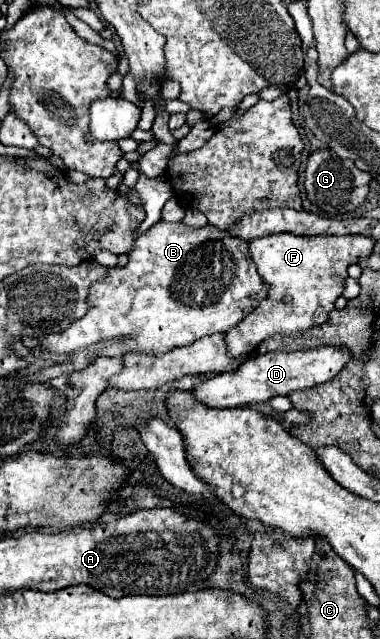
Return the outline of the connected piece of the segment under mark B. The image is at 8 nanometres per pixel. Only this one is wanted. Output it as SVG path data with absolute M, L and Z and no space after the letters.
M157 222L145 234L141 234L131 250L127 266L107 268L107 276L101 282L91 284L87 296L87 314L71 322L63 332L49 334L39 340L39 350L47 354L75 354L83 348L91 348L99 342L111 342L111 346L99 350L99 356L123 356L131 352L159 356L171 348L189 346L197 338L223 332L235 326L243 316L247 316L255 302L265 298L267 288L255 270L255 264L247 256L247 242L219 230L211 224L193 228L181 222Z

